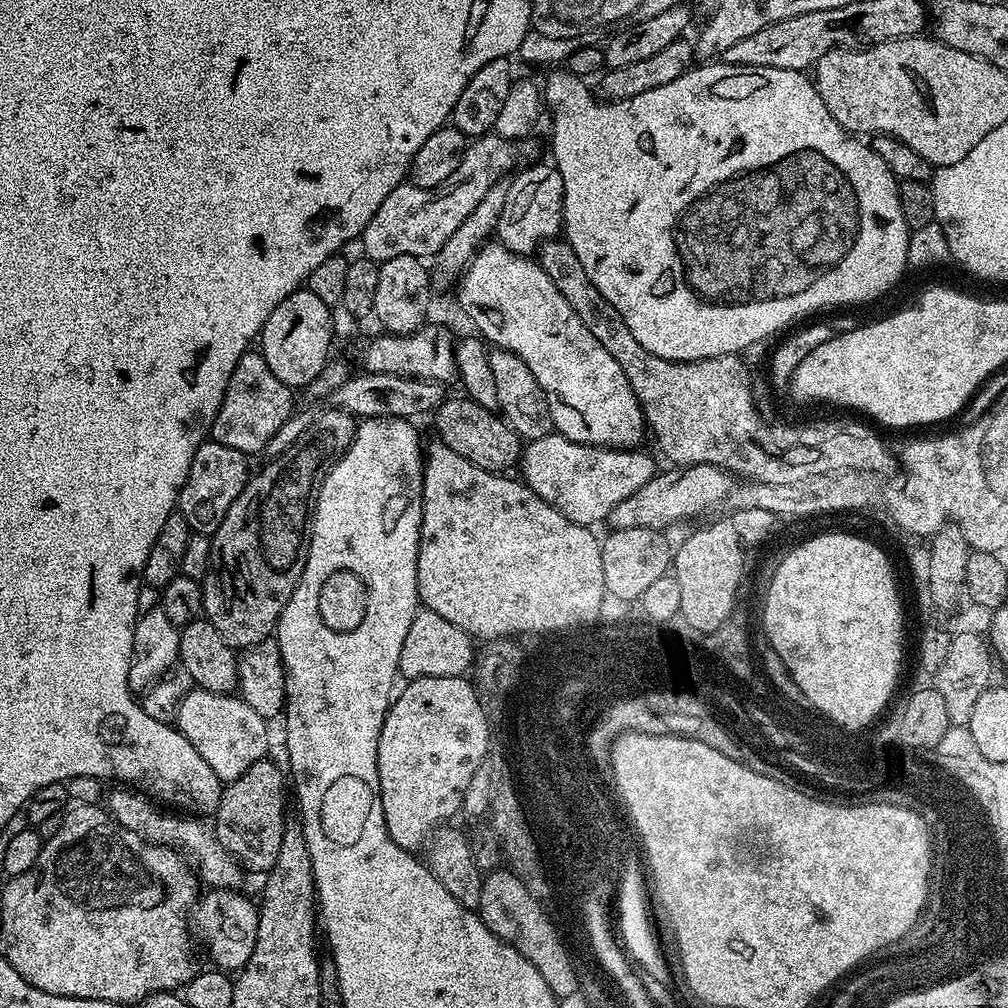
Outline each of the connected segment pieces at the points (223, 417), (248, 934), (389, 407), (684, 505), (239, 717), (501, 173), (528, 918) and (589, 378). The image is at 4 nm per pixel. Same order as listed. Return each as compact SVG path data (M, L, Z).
M259 351L244 352L234 366L234 374L230 374L222 406L212 420L211 439L245 454L263 453L270 438L278 434L278 426L282 426L282 422L292 417L292 396L293 389L287 388L282 381L274 378L274 370L266 366L266 358Z
M212 888L205 896L203 893L202 898L197 899L190 912L190 924L195 935L204 936L208 956L220 970L239 970L244 967L250 954L254 954L260 909L253 901L251 904L242 893L231 888Z
M361 371L361 376L349 375L342 386L338 386L330 395L333 409L357 418L386 418L397 416L403 420L412 420L423 412L431 413L446 399L445 385L435 380L419 380L413 376L399 376L385 372Z
M699 463L687 466L672 466L667 470L669 472L657 471L652 480L646 482L646 486L642 486L642 490L634 490L634 494L630 494L630 498L618 502L618 506L614 506L614 510L610 510L606 521L607 527L612 530L630 530L631 528L668 530L671 524L676 524L679 520L686 519L687 516L700 516L703 512L710 511L715 504L721 503L723 505L734 487L734 476L726 469L718 466Z
M193 687L180 699L174 724L190 742L190 746L202 754L202 759L222 782L236 780L246 774L254 762L269 755L269 721L236 694L208 692L205 688Z
M495 134L477 136L469 143L458 170L454 170L454 174L450 174L450 178L446 178L446 182L438 187L419 188L414 183L405 182L392 188L390 194L382 198L382 206L374 210L374 218L366 222L364 233L358 237L358 244L364 247L363 255L377 262L399 256L435 257L450 234L454 234L454 230L458 230L458 226L470 218L474 206L486 198L490 186L505 179L517 167L515 164L520 160L520 148L524 152L531 150L530 141L525 138L517 143Z
M493 870L483 877L482 898L480 899L478 909L481 922L499 940L514 946L514 950L518 950L518 954L522 954L529 960L538 970L538 974L542 974L542 979L546 982L546 986L550 986L550 990L556 997L572 996L574 994L574 966L572 965L572 957L569 949L564 949L564 944L560 941L560 936L556 933L556 928L552 925L551 918L544 913L544 909L546 909L545 905L531 896L530 890L526 888L513 871Z
M488 242L472 257L459 280L460 308L472 319L473 326L477 328L473 329L489 345L513 352L526 362L526 366L530 366L530 374L538 378L538 386L542 386L546 394L555 431L579 444L593 444L599 448L632 450L639 445L636 443L646 436L644 415L638 398L634 398L634 390L630 390L626 374L622 374L622 366L618 366L618 362L606 354L602 342L598 342L598 338L582 326L582 318L570 310L570 302L558 294L558 286L550 282L539 262L510 251L502 243Z

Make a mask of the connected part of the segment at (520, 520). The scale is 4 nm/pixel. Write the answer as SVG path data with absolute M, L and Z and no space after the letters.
M441 442L427 445L424 453L424 477L422 478L422 522L420 523L420 545L418 546L418 562L416 563L416 585L420 595L420 604L427 611L442 614L446 622L454 622L463 632L473 638L512 638L515 632L549 632L555 634L569 630L580 630L585 626L597 623L600 611L604 608L606 593L602 578L602 550L601 541L591 527L570 522L570 518L563 516L554 506L542 502L538 494L529 490L527 484L519 479L511 480L511 475L497 474L480 469L474 463L462 458Z

